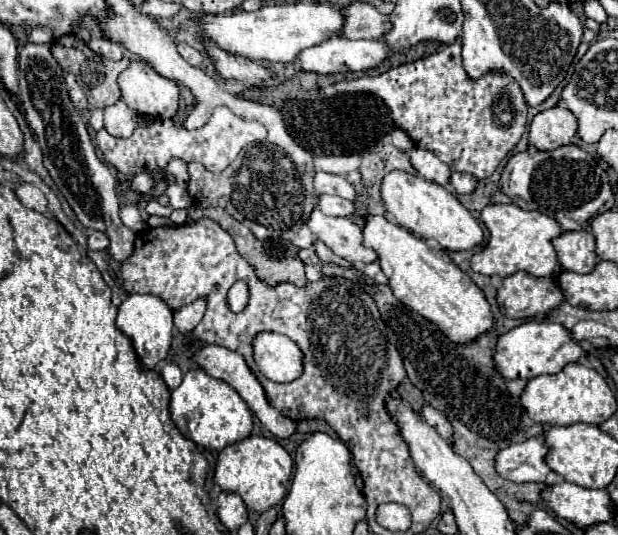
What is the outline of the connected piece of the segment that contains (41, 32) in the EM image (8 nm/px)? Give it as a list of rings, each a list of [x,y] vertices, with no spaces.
[[[35,27],[29,33],[29,41],[33,41],[33,43],[51,43],[53,41],[53,29],[49,29],[49,27]]]

